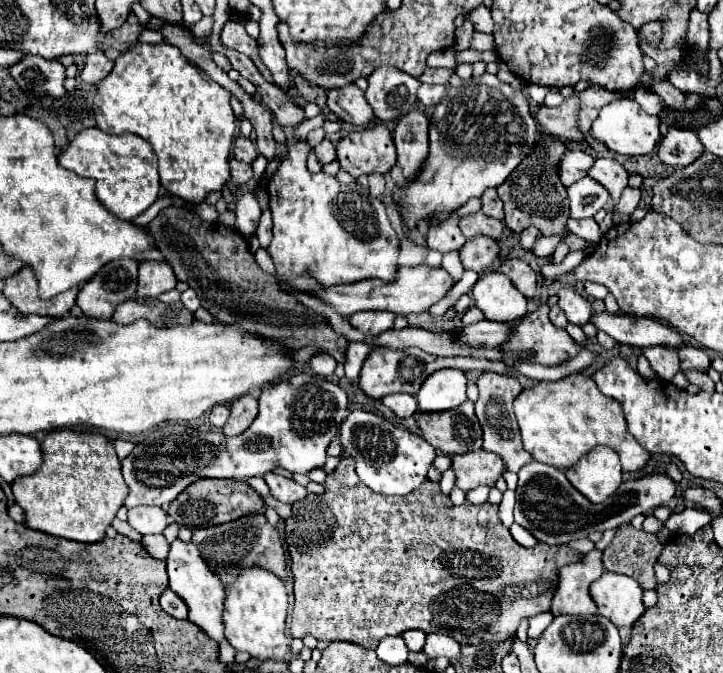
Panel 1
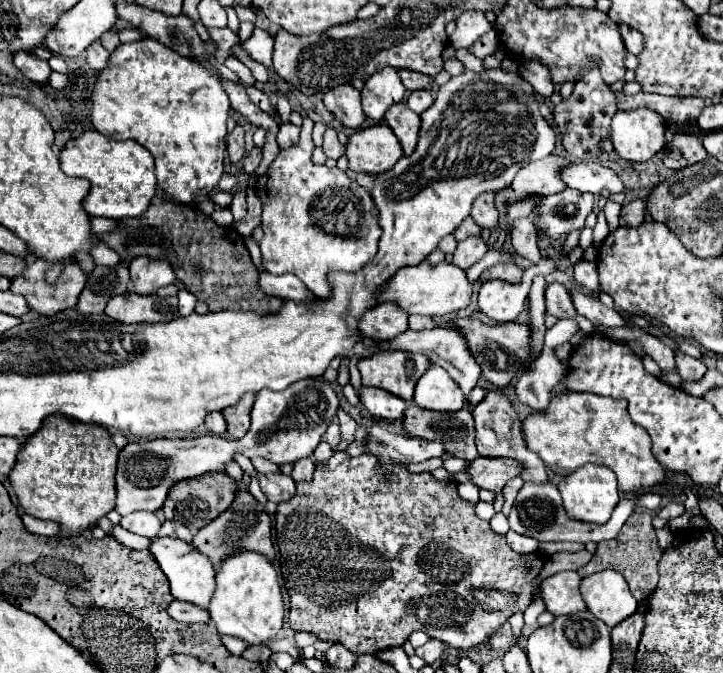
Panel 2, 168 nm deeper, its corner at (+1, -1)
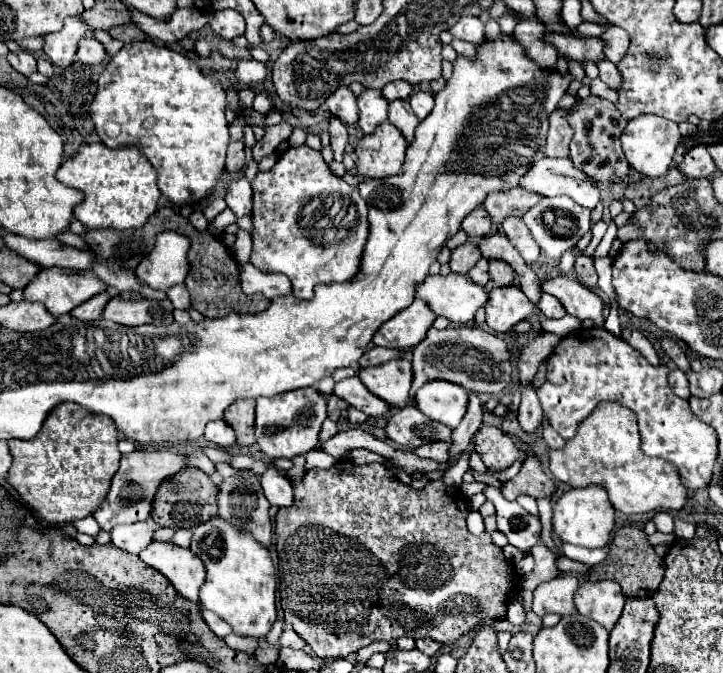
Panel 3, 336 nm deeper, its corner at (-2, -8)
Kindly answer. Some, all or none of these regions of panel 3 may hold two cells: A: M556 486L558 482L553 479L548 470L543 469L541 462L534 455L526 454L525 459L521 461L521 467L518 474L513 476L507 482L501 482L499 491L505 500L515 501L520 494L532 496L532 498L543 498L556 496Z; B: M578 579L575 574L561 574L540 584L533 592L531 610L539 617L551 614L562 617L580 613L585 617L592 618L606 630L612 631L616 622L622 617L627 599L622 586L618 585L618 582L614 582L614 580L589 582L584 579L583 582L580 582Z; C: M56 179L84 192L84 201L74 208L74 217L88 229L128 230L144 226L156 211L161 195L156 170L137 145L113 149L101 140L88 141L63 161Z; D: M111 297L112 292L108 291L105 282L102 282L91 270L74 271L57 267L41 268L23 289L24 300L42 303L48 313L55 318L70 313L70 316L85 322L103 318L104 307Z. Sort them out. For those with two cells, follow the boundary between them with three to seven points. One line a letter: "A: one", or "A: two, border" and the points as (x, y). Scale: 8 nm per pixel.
A: one
B: two, border (582, 582), (573, 594), (573, 602), (577, 612)
C: one
D: two, border (107, 290), (94, 294), (80, 305), (76, 305), (69, 312)

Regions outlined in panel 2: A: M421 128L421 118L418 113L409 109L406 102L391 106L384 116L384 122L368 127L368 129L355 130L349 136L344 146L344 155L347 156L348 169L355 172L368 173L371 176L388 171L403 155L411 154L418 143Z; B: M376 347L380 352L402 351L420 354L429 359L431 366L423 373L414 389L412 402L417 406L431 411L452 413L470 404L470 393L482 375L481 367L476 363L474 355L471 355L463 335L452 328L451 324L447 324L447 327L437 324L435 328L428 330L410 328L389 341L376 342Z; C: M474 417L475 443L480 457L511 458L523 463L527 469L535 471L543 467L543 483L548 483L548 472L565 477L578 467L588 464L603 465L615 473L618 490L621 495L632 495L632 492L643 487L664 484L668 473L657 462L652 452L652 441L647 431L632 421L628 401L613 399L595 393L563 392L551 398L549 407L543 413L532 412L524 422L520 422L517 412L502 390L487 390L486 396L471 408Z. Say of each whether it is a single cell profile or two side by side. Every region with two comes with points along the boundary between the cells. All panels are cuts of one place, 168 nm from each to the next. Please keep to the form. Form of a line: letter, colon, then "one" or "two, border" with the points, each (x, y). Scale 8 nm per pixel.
A: two, border (384, 121), (396, 136), (404, 153)
B: two, border (431, 364), (438, 364), (447, 373), (459, 387), (467, 406)
C: two, border (521, 423), (521, 431), (526, 446), (537, 455), (549, 470)

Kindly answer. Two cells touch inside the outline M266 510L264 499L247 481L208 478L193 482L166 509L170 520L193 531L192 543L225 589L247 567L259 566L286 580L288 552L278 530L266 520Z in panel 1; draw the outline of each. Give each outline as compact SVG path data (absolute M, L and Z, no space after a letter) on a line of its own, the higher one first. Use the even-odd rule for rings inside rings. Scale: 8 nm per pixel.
M208 478L193 482L166 509L170 520L192 531L197 528L226 524L254 513L265 515L266 510L264 499L247 484L247 481Z
M254 513L226 524L197 528L193 531L191 540L200 550L200 554L209 570L221 580L225 589L227 589L236 582L241 570L254 566L264 568L264 570L278 576L280 580L285 581L288 552L283 547L280 538L278 530L266 520L266 515Z

